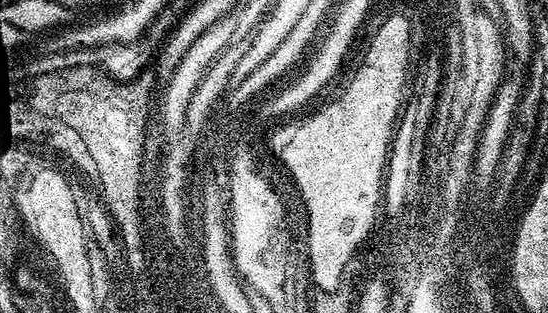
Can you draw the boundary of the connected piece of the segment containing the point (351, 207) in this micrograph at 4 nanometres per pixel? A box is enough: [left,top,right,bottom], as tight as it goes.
[276,26,411,292]

